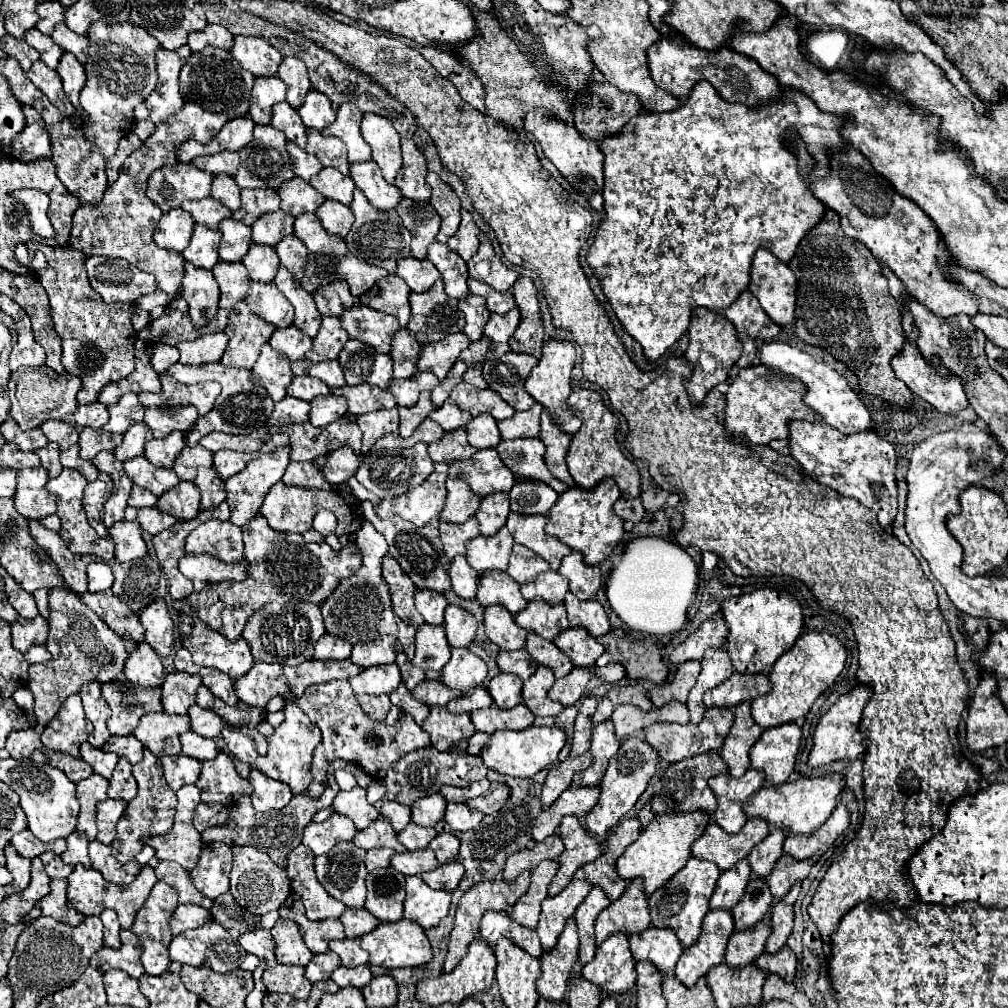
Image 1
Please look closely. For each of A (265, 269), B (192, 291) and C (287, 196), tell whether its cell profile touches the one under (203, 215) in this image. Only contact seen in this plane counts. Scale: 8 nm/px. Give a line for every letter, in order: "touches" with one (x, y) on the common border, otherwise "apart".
A: apart
B: apart
C: apart

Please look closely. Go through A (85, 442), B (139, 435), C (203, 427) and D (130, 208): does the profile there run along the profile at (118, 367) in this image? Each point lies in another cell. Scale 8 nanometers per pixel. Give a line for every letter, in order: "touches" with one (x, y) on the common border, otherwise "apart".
A: apart
B: apart
C: apart
D: touches (76, 250)

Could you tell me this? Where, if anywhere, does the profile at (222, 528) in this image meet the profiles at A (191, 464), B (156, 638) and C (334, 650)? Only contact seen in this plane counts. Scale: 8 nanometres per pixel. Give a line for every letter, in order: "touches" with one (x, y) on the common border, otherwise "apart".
A: apart
B: apart
C: apart

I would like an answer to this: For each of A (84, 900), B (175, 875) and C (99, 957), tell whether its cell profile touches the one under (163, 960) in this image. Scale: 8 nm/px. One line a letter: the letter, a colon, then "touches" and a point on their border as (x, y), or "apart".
A: touches (142, 904)
B: touches (172, 887)
C: touches (142, 948)

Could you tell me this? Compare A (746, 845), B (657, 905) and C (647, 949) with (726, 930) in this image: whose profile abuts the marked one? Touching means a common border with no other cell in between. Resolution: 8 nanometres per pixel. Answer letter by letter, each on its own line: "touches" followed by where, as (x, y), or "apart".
A: apart
B: touches (700, 930)
C: touches (677, 960)

